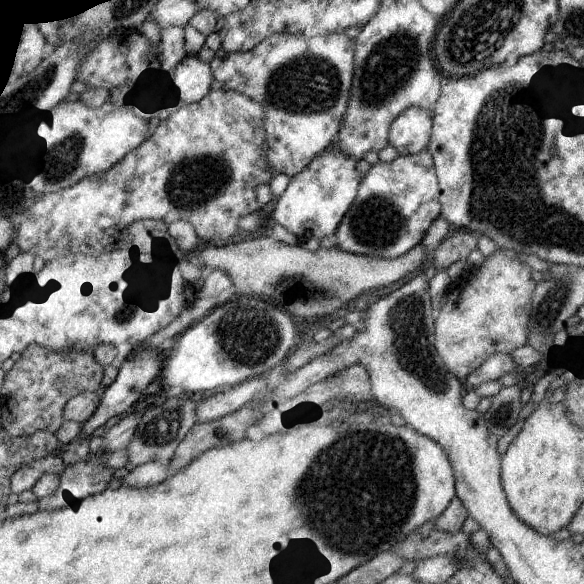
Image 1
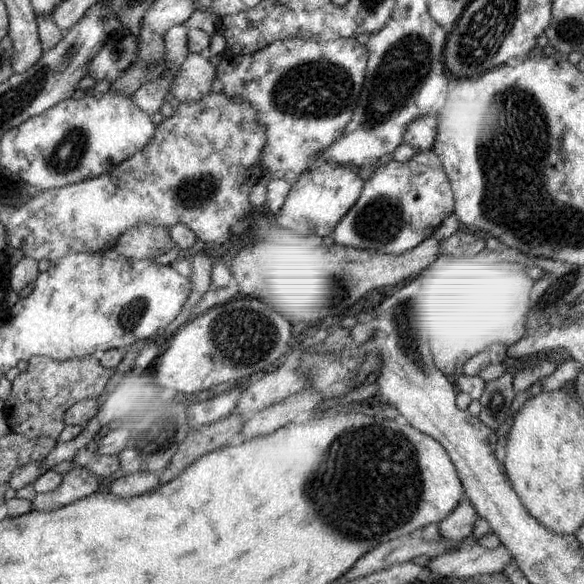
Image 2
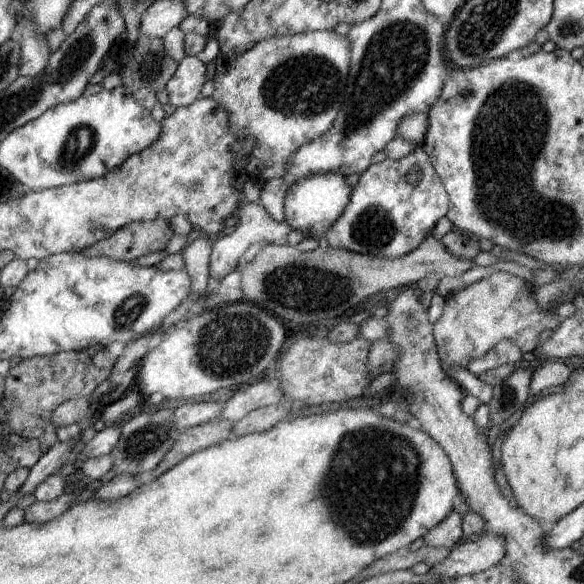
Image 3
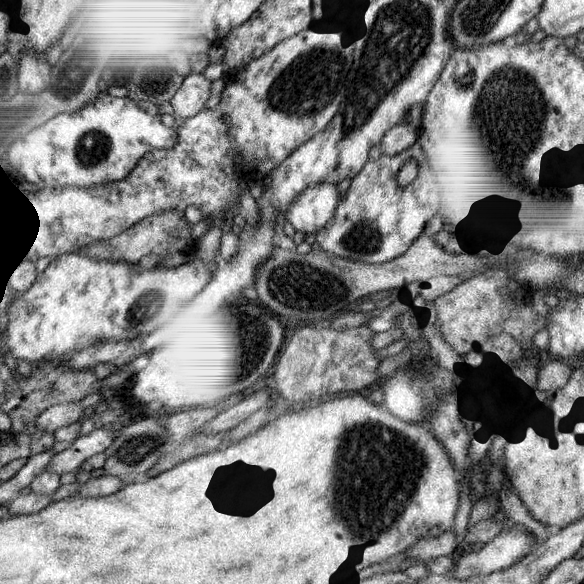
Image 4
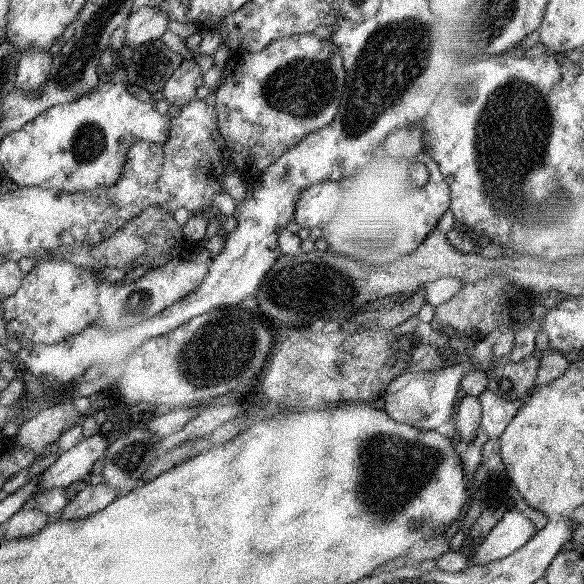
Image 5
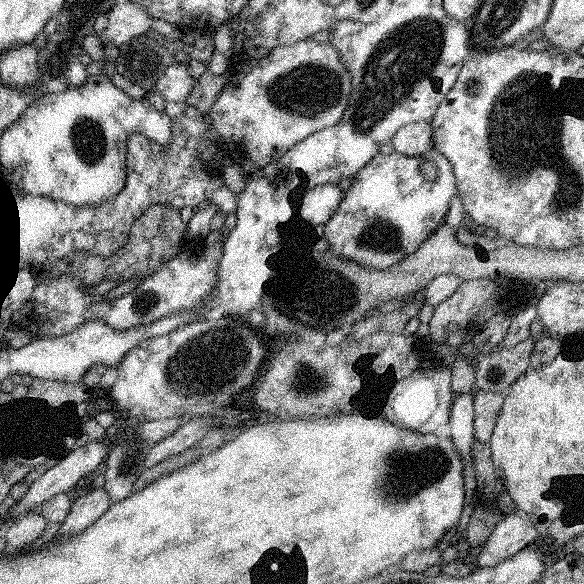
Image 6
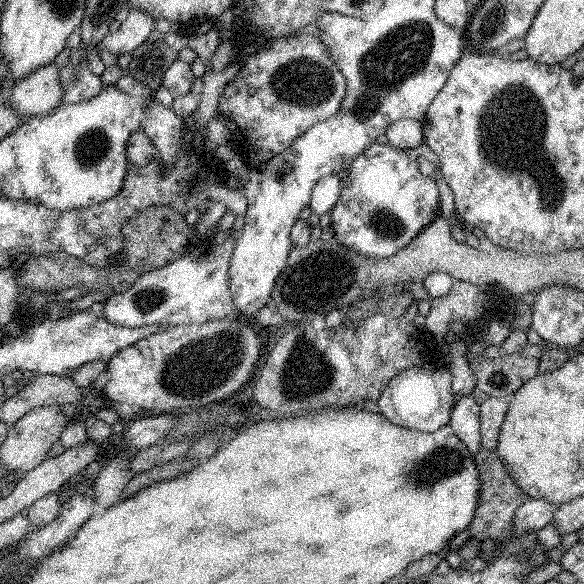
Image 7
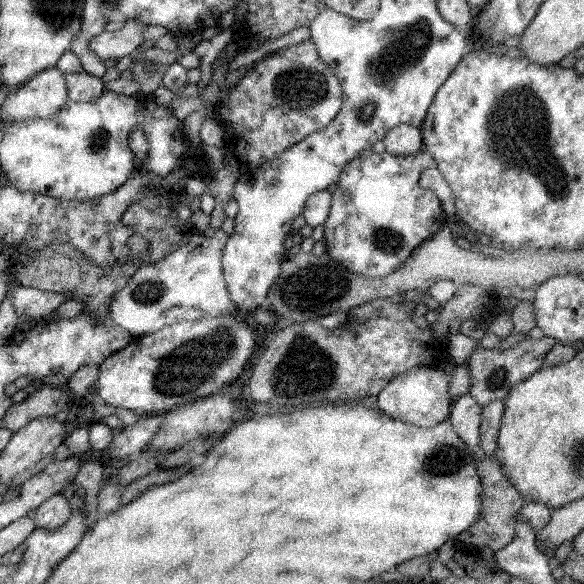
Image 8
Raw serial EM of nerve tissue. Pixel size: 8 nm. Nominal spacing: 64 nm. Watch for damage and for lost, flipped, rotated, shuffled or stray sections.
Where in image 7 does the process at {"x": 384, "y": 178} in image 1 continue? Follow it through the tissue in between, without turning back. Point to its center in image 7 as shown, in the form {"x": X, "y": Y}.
{"x": 386, "y": 200}

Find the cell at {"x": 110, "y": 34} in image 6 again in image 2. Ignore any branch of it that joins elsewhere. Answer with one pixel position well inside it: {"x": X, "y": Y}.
{"x": 172, "y": 10}

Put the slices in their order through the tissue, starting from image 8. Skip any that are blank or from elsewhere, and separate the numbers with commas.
8, 7, 6, 5, 4, 3, 2, 1

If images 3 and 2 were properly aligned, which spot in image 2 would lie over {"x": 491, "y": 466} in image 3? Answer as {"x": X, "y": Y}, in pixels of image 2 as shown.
{"x": 496, "y": 467}

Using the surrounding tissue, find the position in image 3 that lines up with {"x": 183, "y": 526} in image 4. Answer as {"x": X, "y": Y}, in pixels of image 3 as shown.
{"x": 187, "y": 526}

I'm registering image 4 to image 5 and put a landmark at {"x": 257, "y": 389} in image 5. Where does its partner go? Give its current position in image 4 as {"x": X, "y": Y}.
{"x": 262, "y": 389}

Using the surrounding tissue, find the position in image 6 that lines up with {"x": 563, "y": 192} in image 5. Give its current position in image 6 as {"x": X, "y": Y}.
{"x": 574, "y": 187}

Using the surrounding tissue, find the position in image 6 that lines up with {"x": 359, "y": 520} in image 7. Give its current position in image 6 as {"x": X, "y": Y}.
{"x": 354, "y": 512}

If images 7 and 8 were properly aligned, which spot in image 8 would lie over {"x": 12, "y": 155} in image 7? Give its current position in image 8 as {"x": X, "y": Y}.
{"x": 17, "y": 147}

